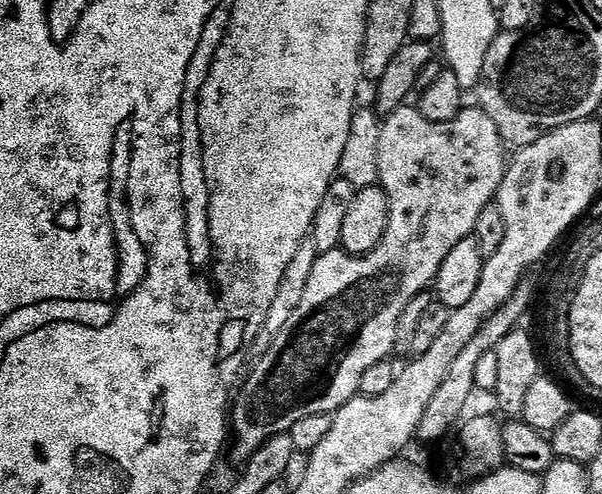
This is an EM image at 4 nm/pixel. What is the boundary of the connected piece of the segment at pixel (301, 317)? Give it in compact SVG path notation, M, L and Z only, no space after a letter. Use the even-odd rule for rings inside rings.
M409 104L401 106L395 113L388 115L381 122L378 176L379 185L384 190L389 201L389 219L387 220L387 228L385 229L383 240L369 254L358 256L335 249L318 257L317 262L311 268L311 280L307 280L307 288L303 288L303 300L299 300L299 306L295 308L295 312L291 312L291 318L287 320L287 324L283 324L283 332L279 332L279 336L275 336L271 348L267 348L267 352L263 352L256 359L257 363L254 364L253 371L249 374L249 379L246 382L244 379L240 383L239 389L232 399L231 446L233 442L233 454L241 464L245 464L269 438L273 438L277 434L288 434L289 429L295 424L295 420L303 420L303 416L315 416L316 414L334 415L339 408L343 408L343 404L347 404L352 398L356 398L361 394L363 372L367 372L367 368L371 368L371 364L379 364L386 361L390 357L389 353L395 350L397 346L397 325L399 324L399 316L403 316L405 305L408 304L410 298L422 293L426 289L425 285L428 287L434 281L440 270L440 265L447 258L447 254L452 252L452 249L460 241L474 233L479 214L491 205L497 189L501 187L501 181L505 178L507 169L506 147L502 143L495 124L491 124L491 120L487 117L484 110L480 108L474 108L474 110L465 108L462 109L459 116L455 116L455 120L450 122L432 122L421 115L420 109L413 107L412 110L411 107L412 105Z

